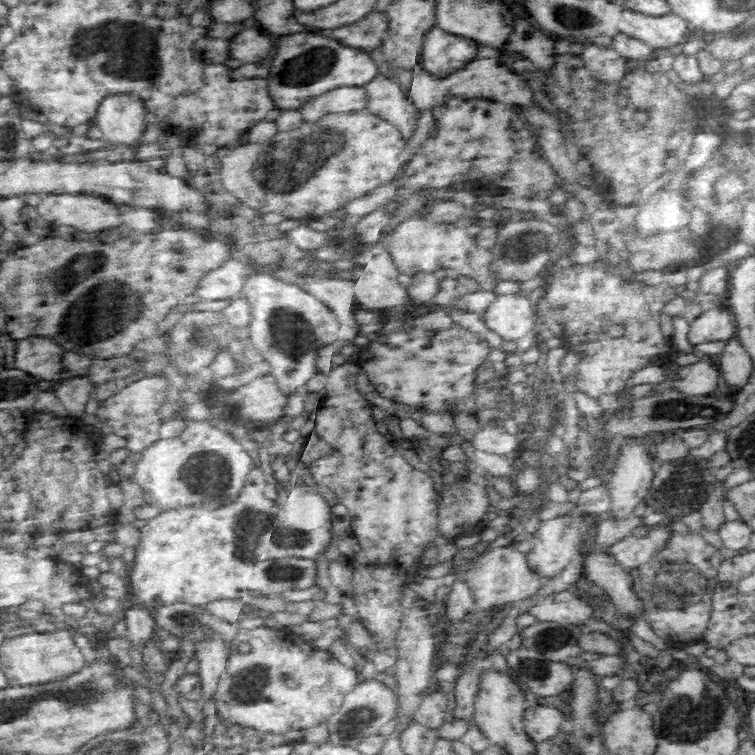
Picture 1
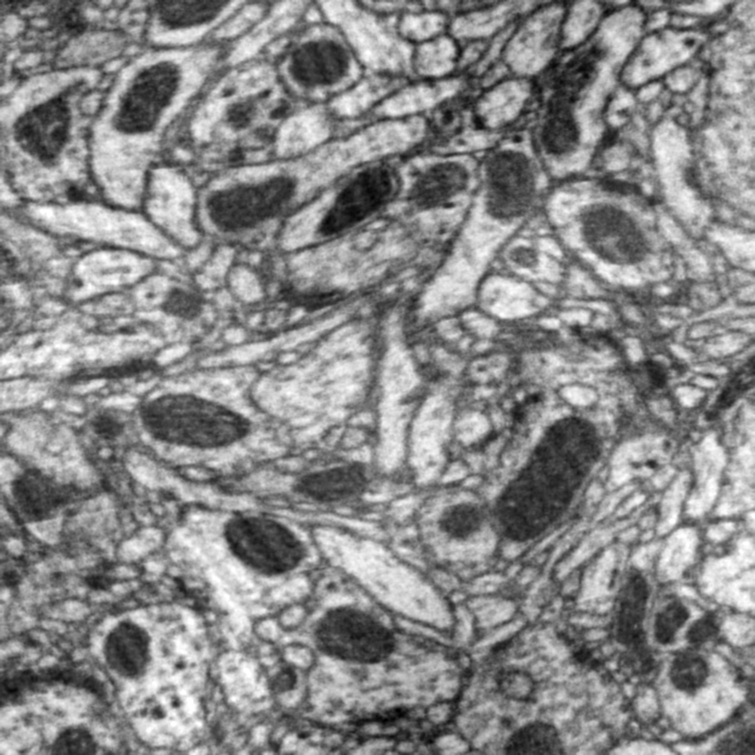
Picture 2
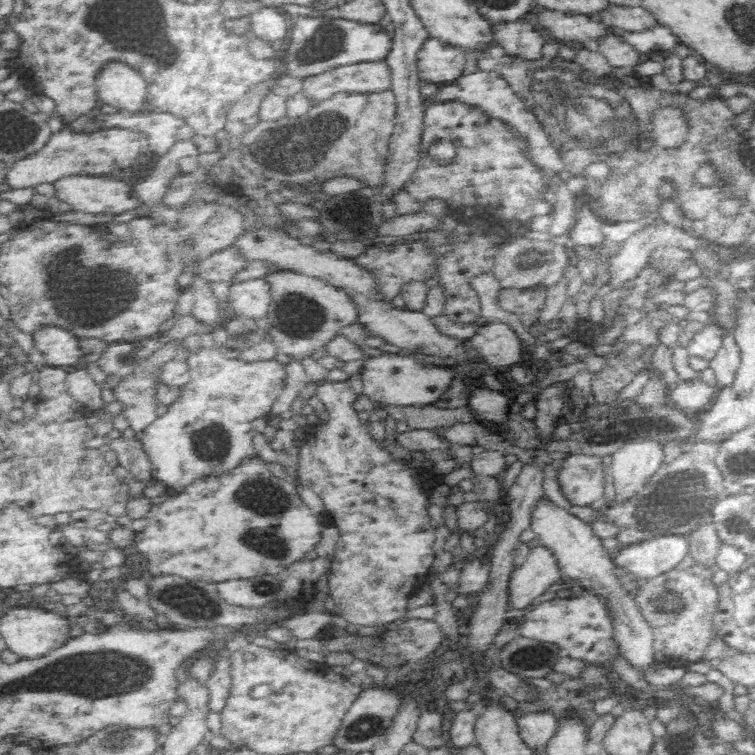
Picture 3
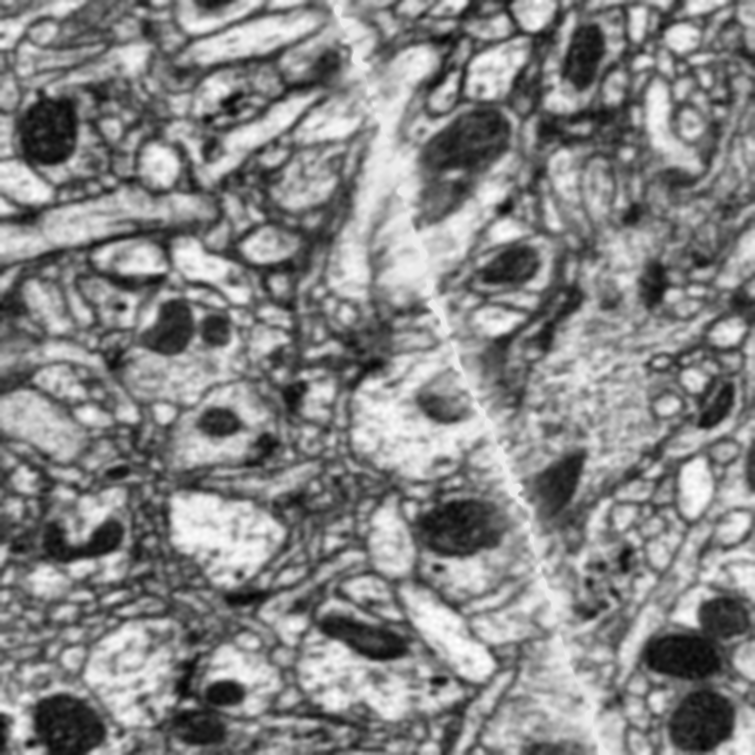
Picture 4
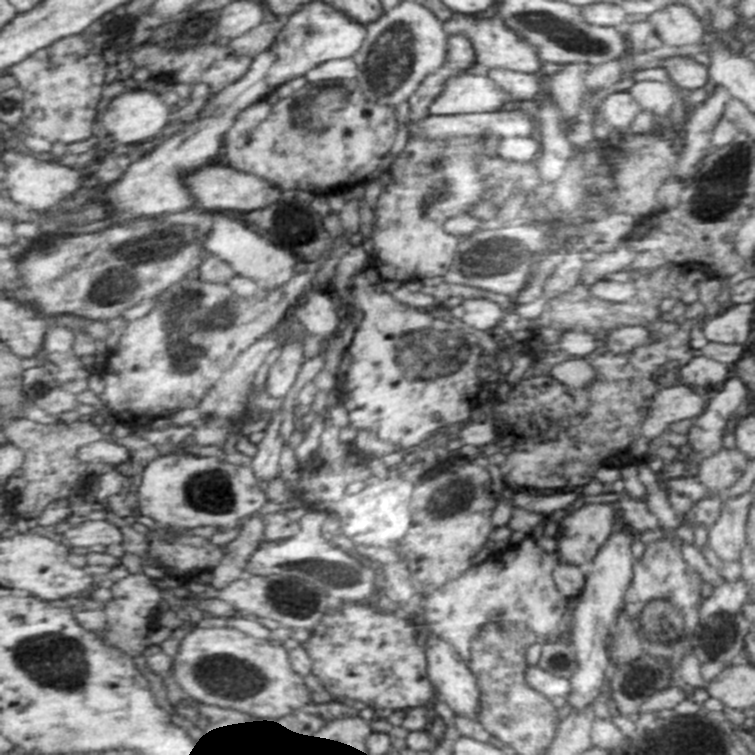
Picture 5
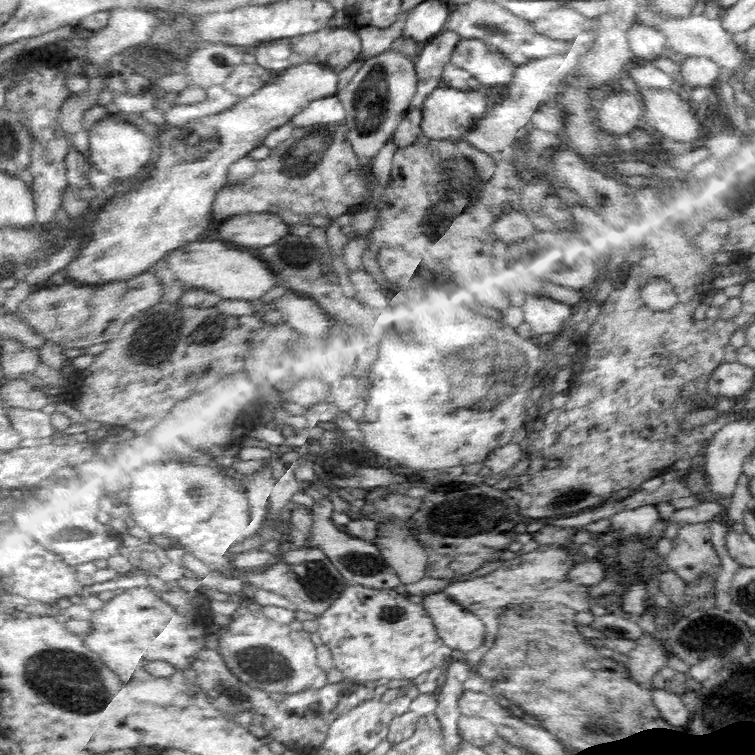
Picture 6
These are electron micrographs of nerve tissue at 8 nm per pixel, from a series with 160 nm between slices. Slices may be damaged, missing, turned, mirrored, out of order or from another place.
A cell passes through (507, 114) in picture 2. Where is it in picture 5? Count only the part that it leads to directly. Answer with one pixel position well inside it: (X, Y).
(467, 93)

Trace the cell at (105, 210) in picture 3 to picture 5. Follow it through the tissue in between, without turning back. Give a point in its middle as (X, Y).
(37, 185)

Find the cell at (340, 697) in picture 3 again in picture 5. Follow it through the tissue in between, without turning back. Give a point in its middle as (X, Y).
(226, 666)

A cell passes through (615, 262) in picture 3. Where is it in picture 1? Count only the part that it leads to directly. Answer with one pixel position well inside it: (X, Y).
(664, 212)

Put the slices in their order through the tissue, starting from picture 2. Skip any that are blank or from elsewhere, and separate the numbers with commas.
2, 4, 6, 5, 1, 3

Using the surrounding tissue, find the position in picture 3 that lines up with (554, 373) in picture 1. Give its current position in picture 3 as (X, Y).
(549, 391)

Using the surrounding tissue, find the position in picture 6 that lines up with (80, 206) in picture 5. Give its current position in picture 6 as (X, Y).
(64, 235)

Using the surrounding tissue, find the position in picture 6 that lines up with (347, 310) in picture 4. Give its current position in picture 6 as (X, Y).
(362, 298)

